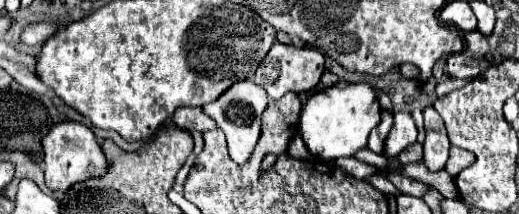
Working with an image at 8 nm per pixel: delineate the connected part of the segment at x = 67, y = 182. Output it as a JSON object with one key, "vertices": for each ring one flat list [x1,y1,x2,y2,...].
{"vertices":[[68,120,56,124,44,138,42,138,42,148,44,148,44,176,46,176,46,186,52,192,66,192,72,184,88,180,92,176,104,176,108,172,108,162,106,156,96,142,96,136,92,130,80,122]]}

